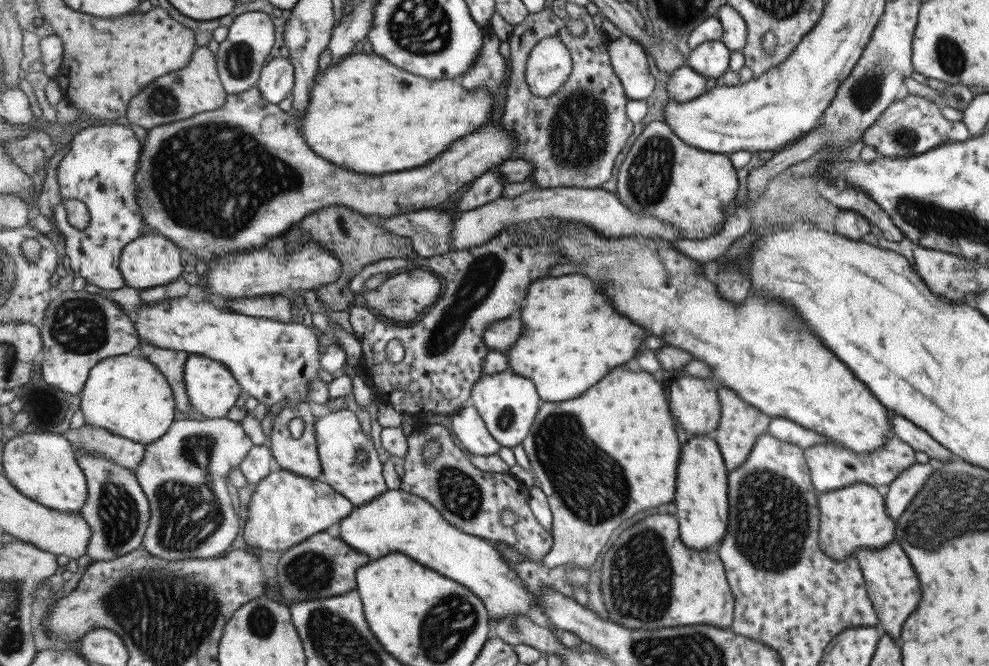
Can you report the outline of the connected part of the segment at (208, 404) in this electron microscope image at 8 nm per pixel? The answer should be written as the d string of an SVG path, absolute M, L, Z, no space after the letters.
M193 353L186 360L185 384L192 407L207 419L225 418L229 410L237 404L239 396L245 396L238 379L227 365Z

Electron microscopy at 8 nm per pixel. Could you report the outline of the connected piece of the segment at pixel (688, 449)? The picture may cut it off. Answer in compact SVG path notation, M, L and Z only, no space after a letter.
M701 434L688 439L682 447L678 480L676 515L682 541L693 550L720 548L730 528L730 470L714 435Z

